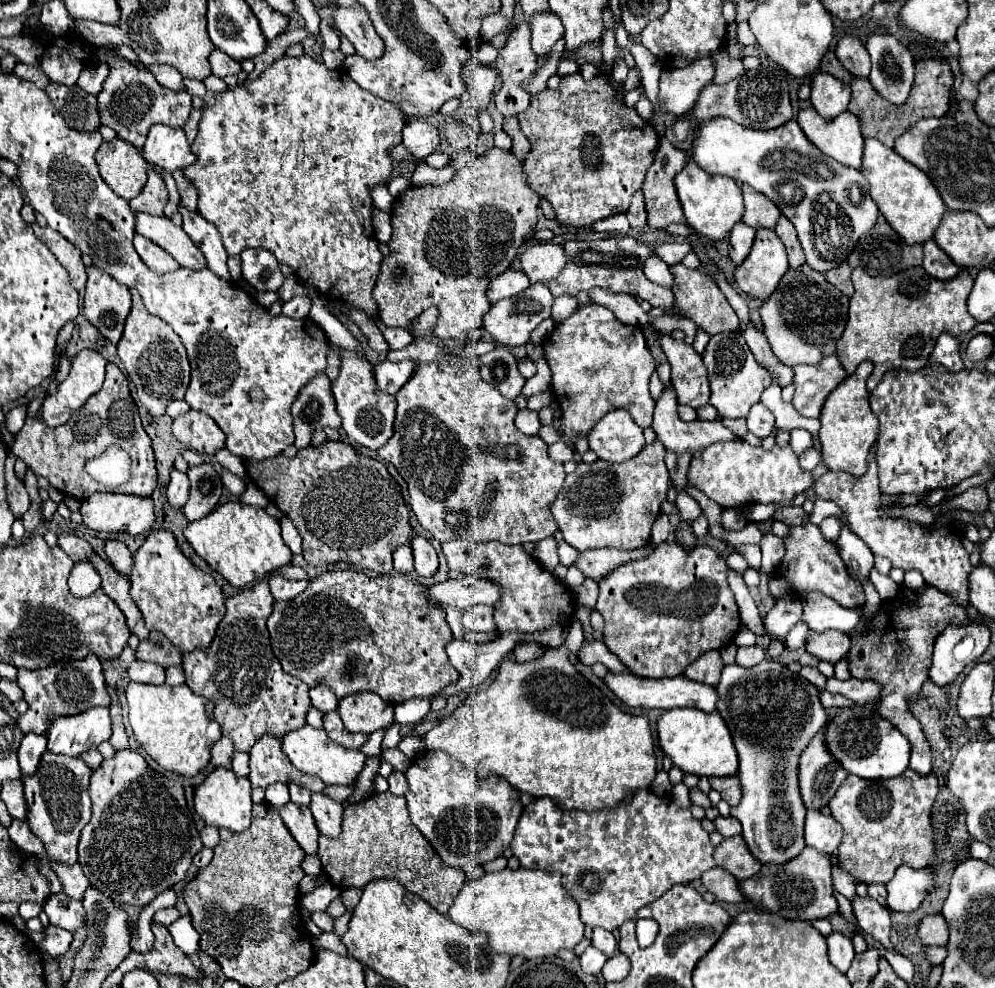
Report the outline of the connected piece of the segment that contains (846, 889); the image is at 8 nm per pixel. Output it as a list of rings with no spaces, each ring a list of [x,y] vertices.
[[[835,861],[835,867],[833,867],[833,883],[835,883],[835,889],[837,889],[841,895],[845,895],[849,901],[855,899],[855,883],[851,883],[851,881],[853,881],[853,879],[851,879],[847,873],[839,871],[837,861]]]

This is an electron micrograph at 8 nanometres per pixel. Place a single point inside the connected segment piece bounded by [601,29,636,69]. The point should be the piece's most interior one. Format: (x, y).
(611, 51)

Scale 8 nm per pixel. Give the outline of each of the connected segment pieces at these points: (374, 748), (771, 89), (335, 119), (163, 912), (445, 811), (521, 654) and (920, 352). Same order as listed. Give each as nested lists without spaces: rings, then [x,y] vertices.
[[[381,729],[381,731],[375,731],[373,735],[369,735],[369,741],[367,741],[367,745],[363,745],[363,753],[365,753],[365,755],[369,755],[369,757],[375,757],[375,755],[379,755],[383,737],[385,737],[383,729]]]
[[[759,65],[757,69],[747,71],[725,85],[715,85],[715,83],[707,85],[701,91],[701,97],[697,99],[697,103],[693,107],[693,113],[691,113],[693,125],[687,119],[677,121],[675,123],[675,137],[679,141],[683,141],[693,133],[693,129],[699,121],[719,117],[719,115],[729,117],[735,123],[749,127],[749,129],[775,129],[775,127],[785,125],[793,117],[785,71],[777,65]]]
[[[283,55],[281,59],[277,59],[277,63],[273,63],[273,67],[263,71],[255,81],[251,81],[249,85],[247,83],[237,85],[235,89],[229,89],[229,91],[217,95],[213,99],[213,103],[209,103],[205,107],[201,123],[199,123],[199,133],[191,145],[193,153],[197,155],[197,161],[185,169],[185,177],[189,177],[199,191],[197,211],[217,227],[217,231],[221,233],[221,239],[223,239],[223,247],[229,257],[241,255],[249,247],[267,249],[279,259],[279,263],[289,265],[293,269],[293,273],[305,285],[313,285],[321,297],[349,303],[353,309],[359,309],[373,319],[377,315],[377,301],[373,299],[373,287],[375,287],[377,275],[381,271],[383,255],[379,251],[379,241],[377,241],[375,229],[373,229],[375,205],[371,199],[371,191],[377,185],[387,185],[387,181],[393,175],[393,157],[389,151],[393,147],[401,145],[401,131],[405,127],[405,117],[407,115],[395,103],[389,103],[389,101],[361,89],[357,83],[353,83],[353,79],[349,79],[349,75],[345,75],[343,69],[327,69],[323,61],[317,61],[309,55],[301,55],[299,59]]]
[[[169,907],[169,909],[159,909],[159,911],[153,915],[153,921],[151,921],[151,923],[169,927],[169,925],[173,923],[173,907]]]
[[[427,751],[413,759],[405,777],[409,781],[405,799],[411,821],[433,845],[441,861],[451,867],[461,867],[461,859],[483,865],[509,847],[523,807],[519,791],[509,787],[505,779],[481,781],[443,751]]]
[[[531,643],[531,645],[517,645],[515,649],[513,649],[513,655],[515,655],[515,661],[519,661],[519,663],[525,663],[525,661],[531,661],[531,659],[535,659],[535,657],[539,657],[543,653],[543,649],[539,649],[535,643]]]
[[[857,267],[851,279],[855,293],[851,297],[847,327],[837,343],[837,359],[849,375],[861,361],[871,361],[875,369],[869,377],[869,391],[873,391],[889,371],[913,373],[923,369],[941,333],[961,337],[975,325],[965,305],[973,287],[973,277],[967,269],[949,281],[939,281],[923,267],[911,267],[887,279],[871,277]]]

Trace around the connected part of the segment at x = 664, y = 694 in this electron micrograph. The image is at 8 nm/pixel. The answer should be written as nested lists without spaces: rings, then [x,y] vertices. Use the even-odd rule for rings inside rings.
[[[607,673],[605,677],[607,687],[629,707],[657,707],[657,709],[673,709],[673,707],[695,707],[701,711],[717,711],[717,689],[705,683],[697,683],[685,679],[685,675],[677,677],[663,677],[663,679],[645,679],[633,673]]]

